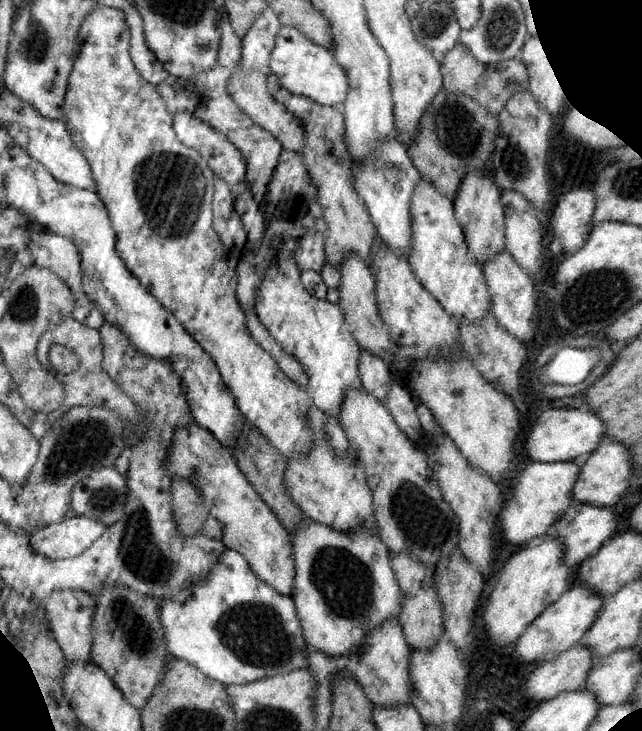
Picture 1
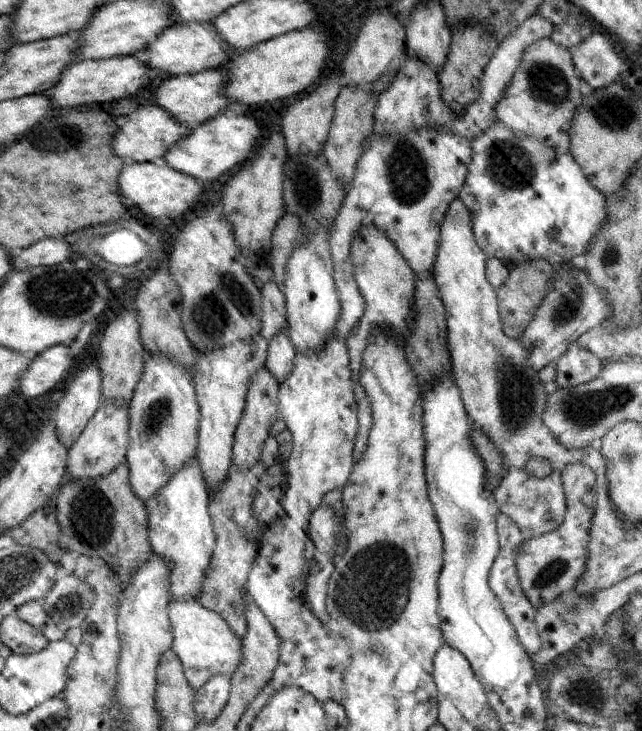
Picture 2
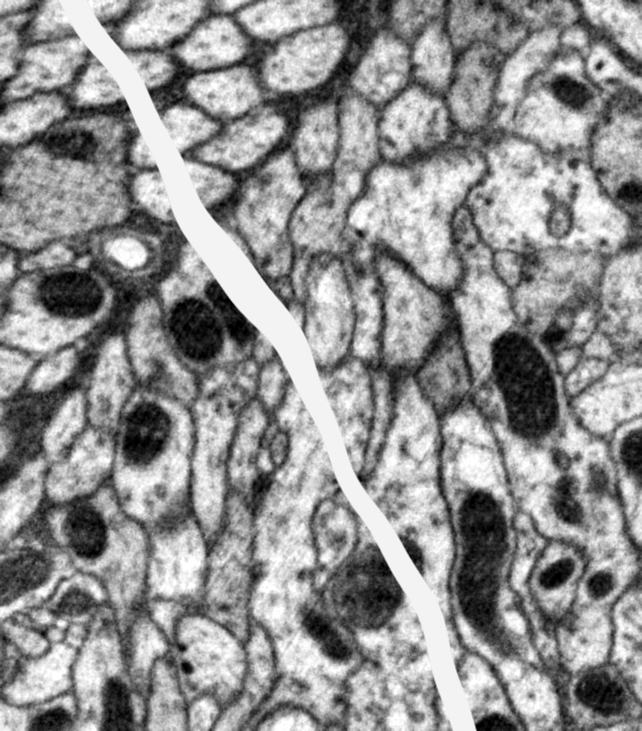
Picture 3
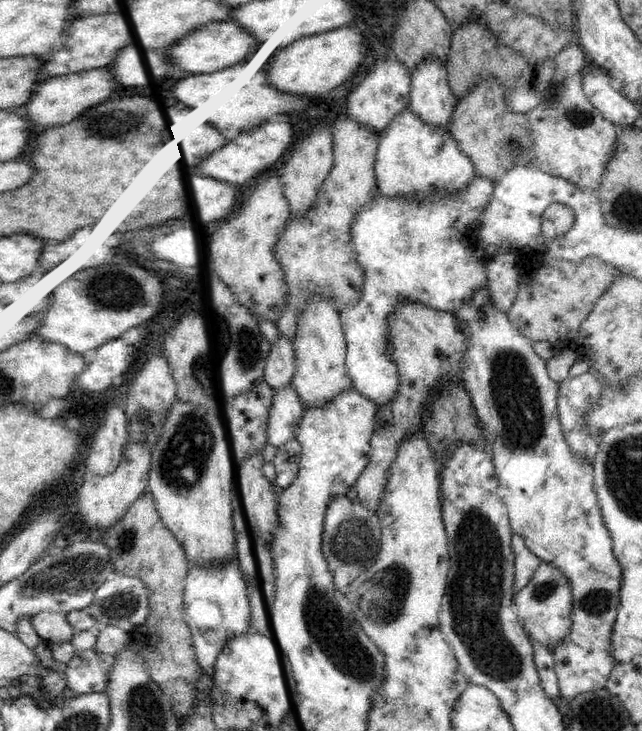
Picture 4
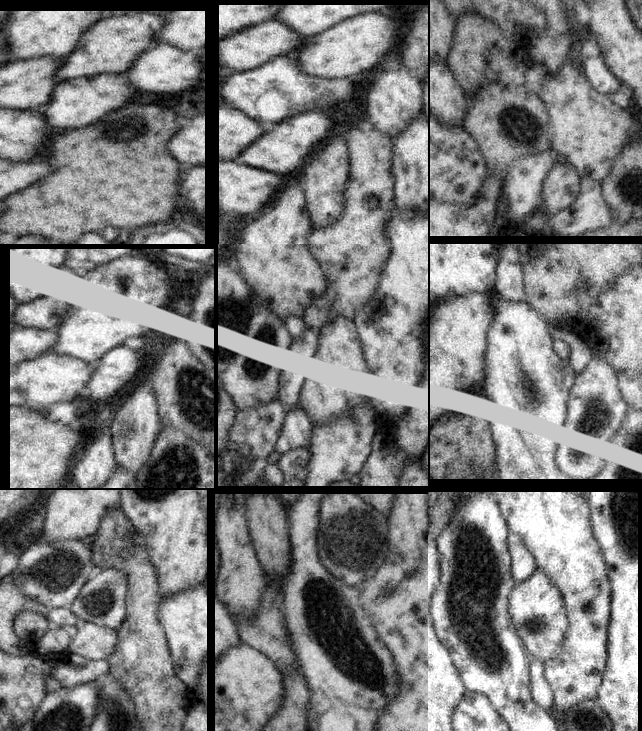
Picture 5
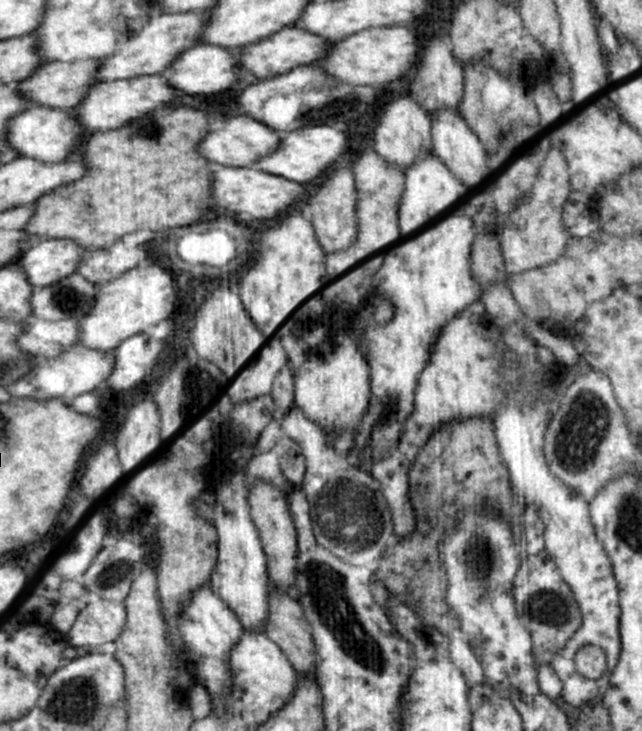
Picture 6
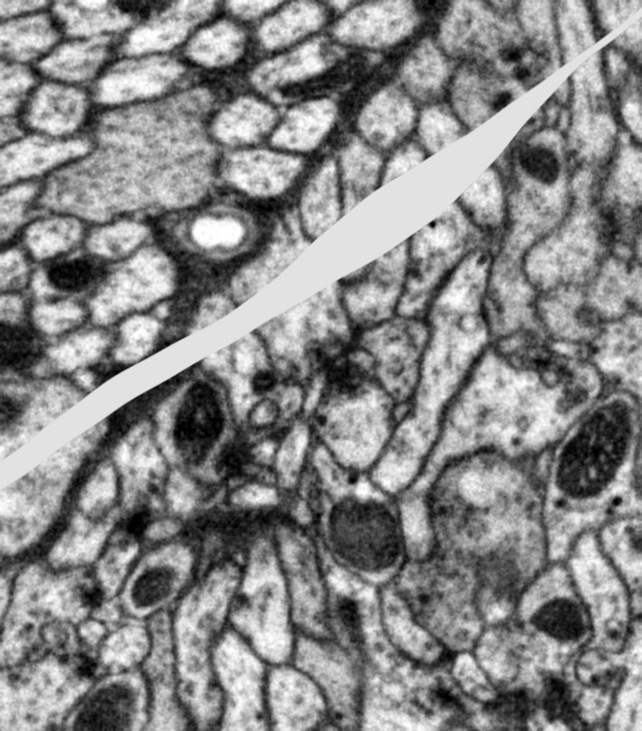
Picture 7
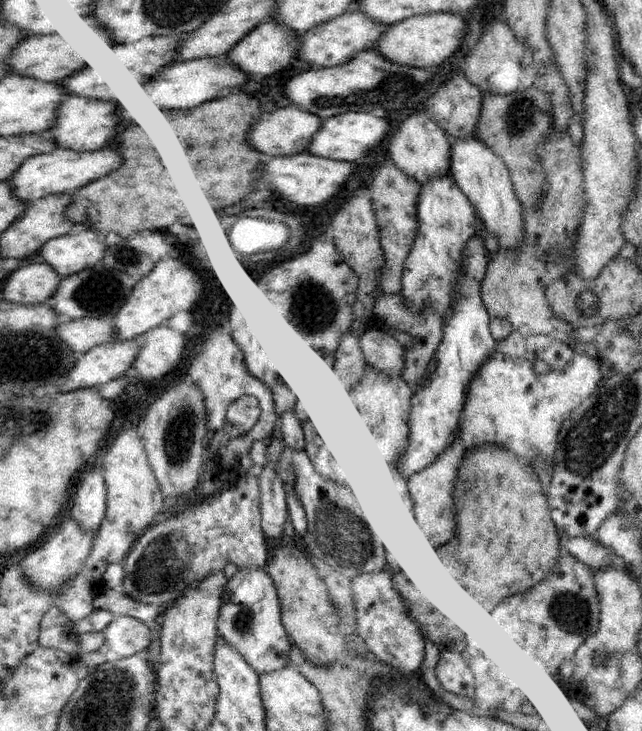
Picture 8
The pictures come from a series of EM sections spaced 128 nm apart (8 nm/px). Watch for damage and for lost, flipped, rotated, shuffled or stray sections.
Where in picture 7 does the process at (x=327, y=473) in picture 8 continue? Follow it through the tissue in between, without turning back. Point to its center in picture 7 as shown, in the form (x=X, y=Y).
(x=354, y=420)

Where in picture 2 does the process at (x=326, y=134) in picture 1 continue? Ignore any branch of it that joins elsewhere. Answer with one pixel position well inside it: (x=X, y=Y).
(x=233, y=526)

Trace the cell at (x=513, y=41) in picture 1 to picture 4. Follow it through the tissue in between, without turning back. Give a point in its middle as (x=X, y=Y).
(x=63, y=583)

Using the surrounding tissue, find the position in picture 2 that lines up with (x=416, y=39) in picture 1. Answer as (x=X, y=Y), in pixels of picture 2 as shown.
(x=81, y=606)

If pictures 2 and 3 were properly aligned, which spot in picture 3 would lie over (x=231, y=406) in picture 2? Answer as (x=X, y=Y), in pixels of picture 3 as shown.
(x=219, y=412)

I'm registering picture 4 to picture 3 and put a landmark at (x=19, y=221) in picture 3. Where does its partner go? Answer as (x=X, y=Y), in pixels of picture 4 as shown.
(x=28, y=212)

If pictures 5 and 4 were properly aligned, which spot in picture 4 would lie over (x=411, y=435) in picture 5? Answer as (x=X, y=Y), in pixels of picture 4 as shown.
(x=413, y=441)

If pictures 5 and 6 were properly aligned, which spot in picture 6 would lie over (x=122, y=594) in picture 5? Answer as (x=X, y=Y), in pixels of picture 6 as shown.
(x=122, y=573)

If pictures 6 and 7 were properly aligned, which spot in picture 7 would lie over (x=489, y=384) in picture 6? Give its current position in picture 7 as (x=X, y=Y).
(x=505, y=404)

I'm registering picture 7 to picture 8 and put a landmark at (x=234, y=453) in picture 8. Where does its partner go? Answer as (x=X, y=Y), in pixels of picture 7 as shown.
(x=252, y=460)

